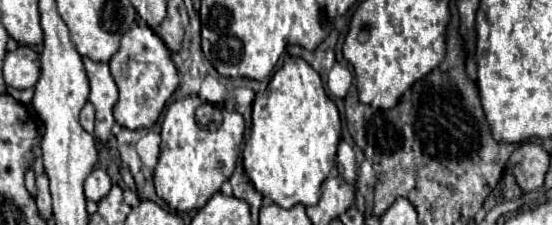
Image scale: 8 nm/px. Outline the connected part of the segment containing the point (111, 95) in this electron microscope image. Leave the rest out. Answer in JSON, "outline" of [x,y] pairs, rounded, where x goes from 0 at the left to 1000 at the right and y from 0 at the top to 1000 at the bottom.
{"outline":[[[150,258],[150,284],[165,382],[161,453],[172,471],[172,613],[194,622],[201,604],[201,560],[208,542],[205,471],[212,453],[212,382],[194,284],[168,276],[165,258]]]}

